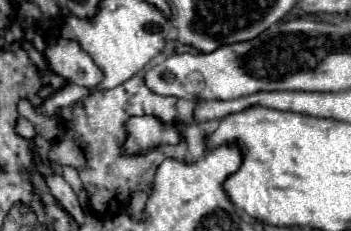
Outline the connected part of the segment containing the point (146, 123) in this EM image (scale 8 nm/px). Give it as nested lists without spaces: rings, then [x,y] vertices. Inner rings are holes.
[[[140,115],[130,117],[126,121],[126,139],[122,143],[124,155],[144,155],[158,145],[178,145],[184,139],[186,125],[178,123],[164,123],[154,115]]]

